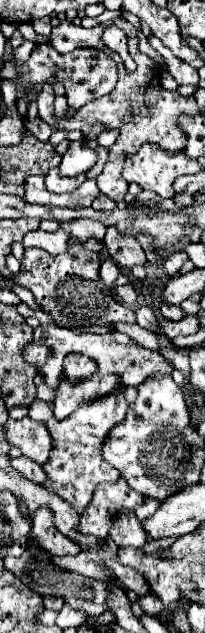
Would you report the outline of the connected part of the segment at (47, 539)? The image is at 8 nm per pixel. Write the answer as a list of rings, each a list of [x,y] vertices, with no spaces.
[[[40,508],[38,514],[34,512],[30,536],[34,540],[38,540],[40,546],[44,546],[48,552],[52,552],[56,556],[66,556],[66,554],[74,556],[82,550],[78,544],[74,544],[72,540],[62,536],[58,532],[58,528],[54,528],[54,520],[50,520],[50,508]]]

